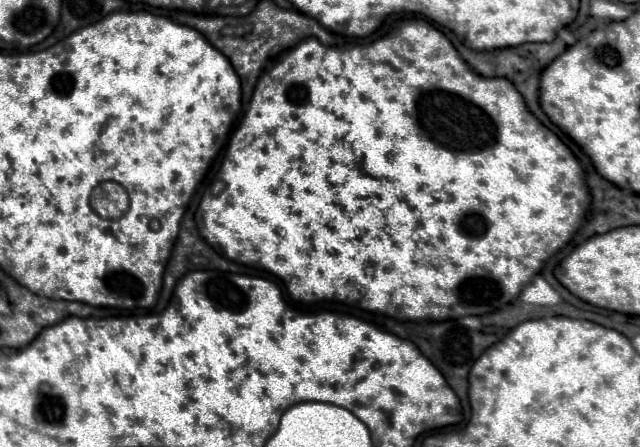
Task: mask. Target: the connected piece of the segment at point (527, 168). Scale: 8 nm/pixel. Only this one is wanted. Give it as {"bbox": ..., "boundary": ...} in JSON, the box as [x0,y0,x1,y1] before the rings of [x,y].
{"bbox":[196,19,592,321],"boundary":[[[424,19],[400,21],[370,45],[326,49],[316,37],[308,37],[280,55],[258,79],[252,107],[244,113],[240,127],[228,143],[218,177],[226,187],[216,197],[202,201],[202,209],[196,213],[196,225],[200,235],[214,249],[218,247],[224,257],[244,265],[256,263],[276,275],[284,281],[294,301],[340,301],[400,321],[446,321],[486,315],[506,307],[520,295],[522,287],[532,283],[534,275],[542,271],[542,265],[570,243],[584,217],[588,217],[592,201],[578,159],[528,111],[516,87],[504,77],[488,79],[474,73],[446,35]]]}

